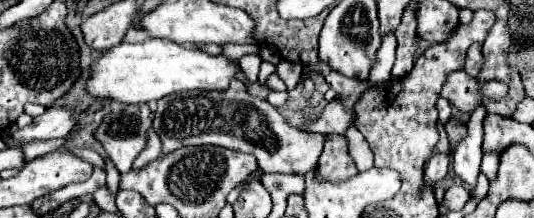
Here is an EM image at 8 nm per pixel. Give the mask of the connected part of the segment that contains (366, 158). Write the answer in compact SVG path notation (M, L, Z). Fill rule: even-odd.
M349 127L345 137L349 141L349 153L351 153L357 169L359 171L371 169L373 167L373 153L369 149L369 143L365 143L365 137L357 131L357 127Z

